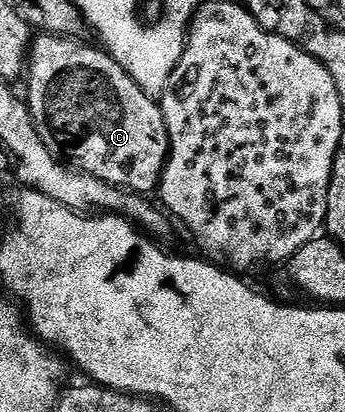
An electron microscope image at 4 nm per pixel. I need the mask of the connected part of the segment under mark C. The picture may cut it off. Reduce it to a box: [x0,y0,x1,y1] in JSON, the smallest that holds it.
[25,34,171,193]

